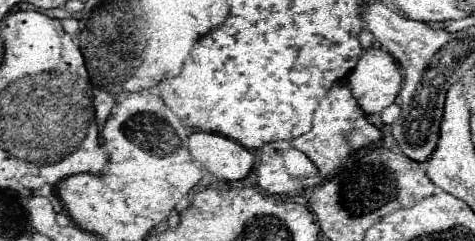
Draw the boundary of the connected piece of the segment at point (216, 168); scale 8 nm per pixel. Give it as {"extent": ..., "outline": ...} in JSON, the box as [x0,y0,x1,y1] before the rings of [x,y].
{"extent":[187,133,255,181],"outline":[[[217,133],[189,135],[187,149],[199,165],[225,181],[241,181],[255,167],[255,155],[249,149]]]}

